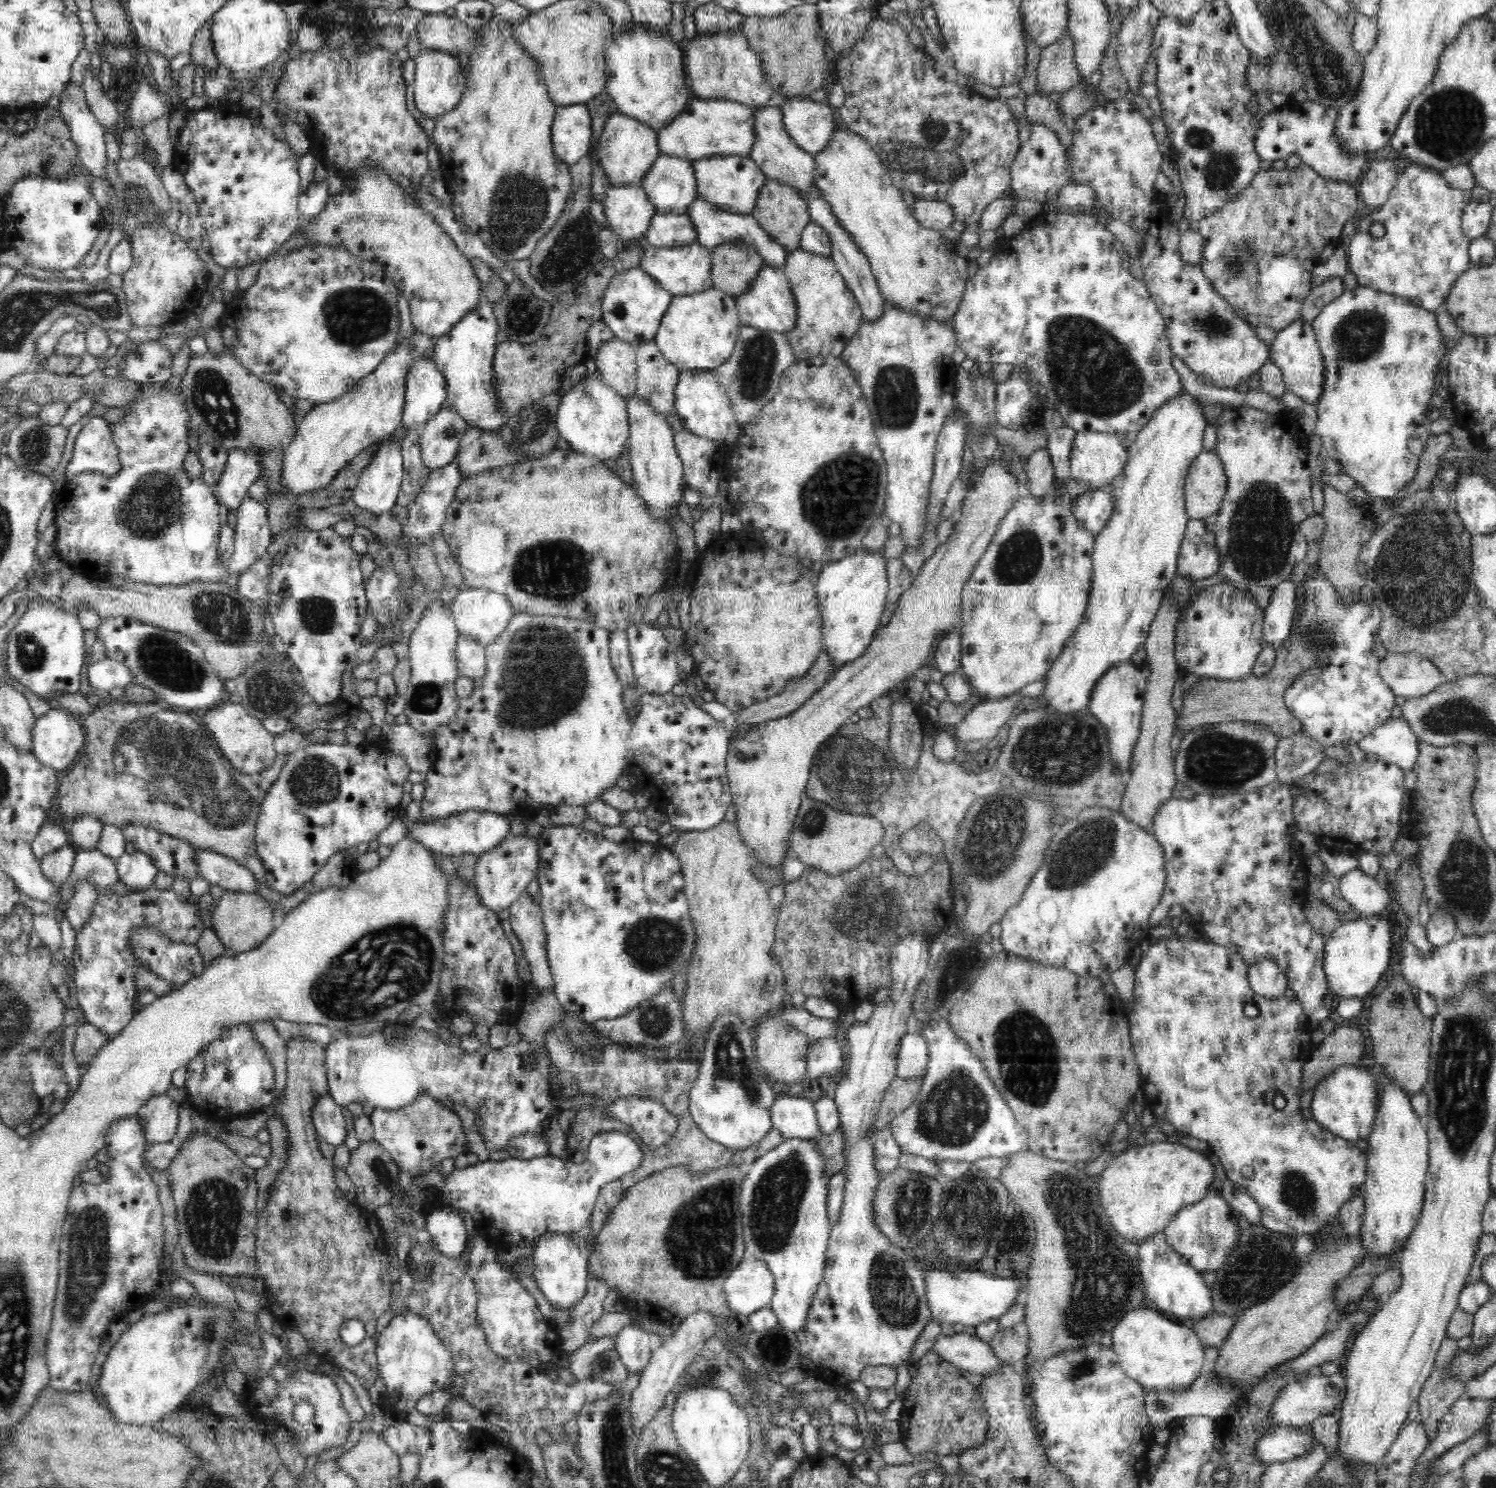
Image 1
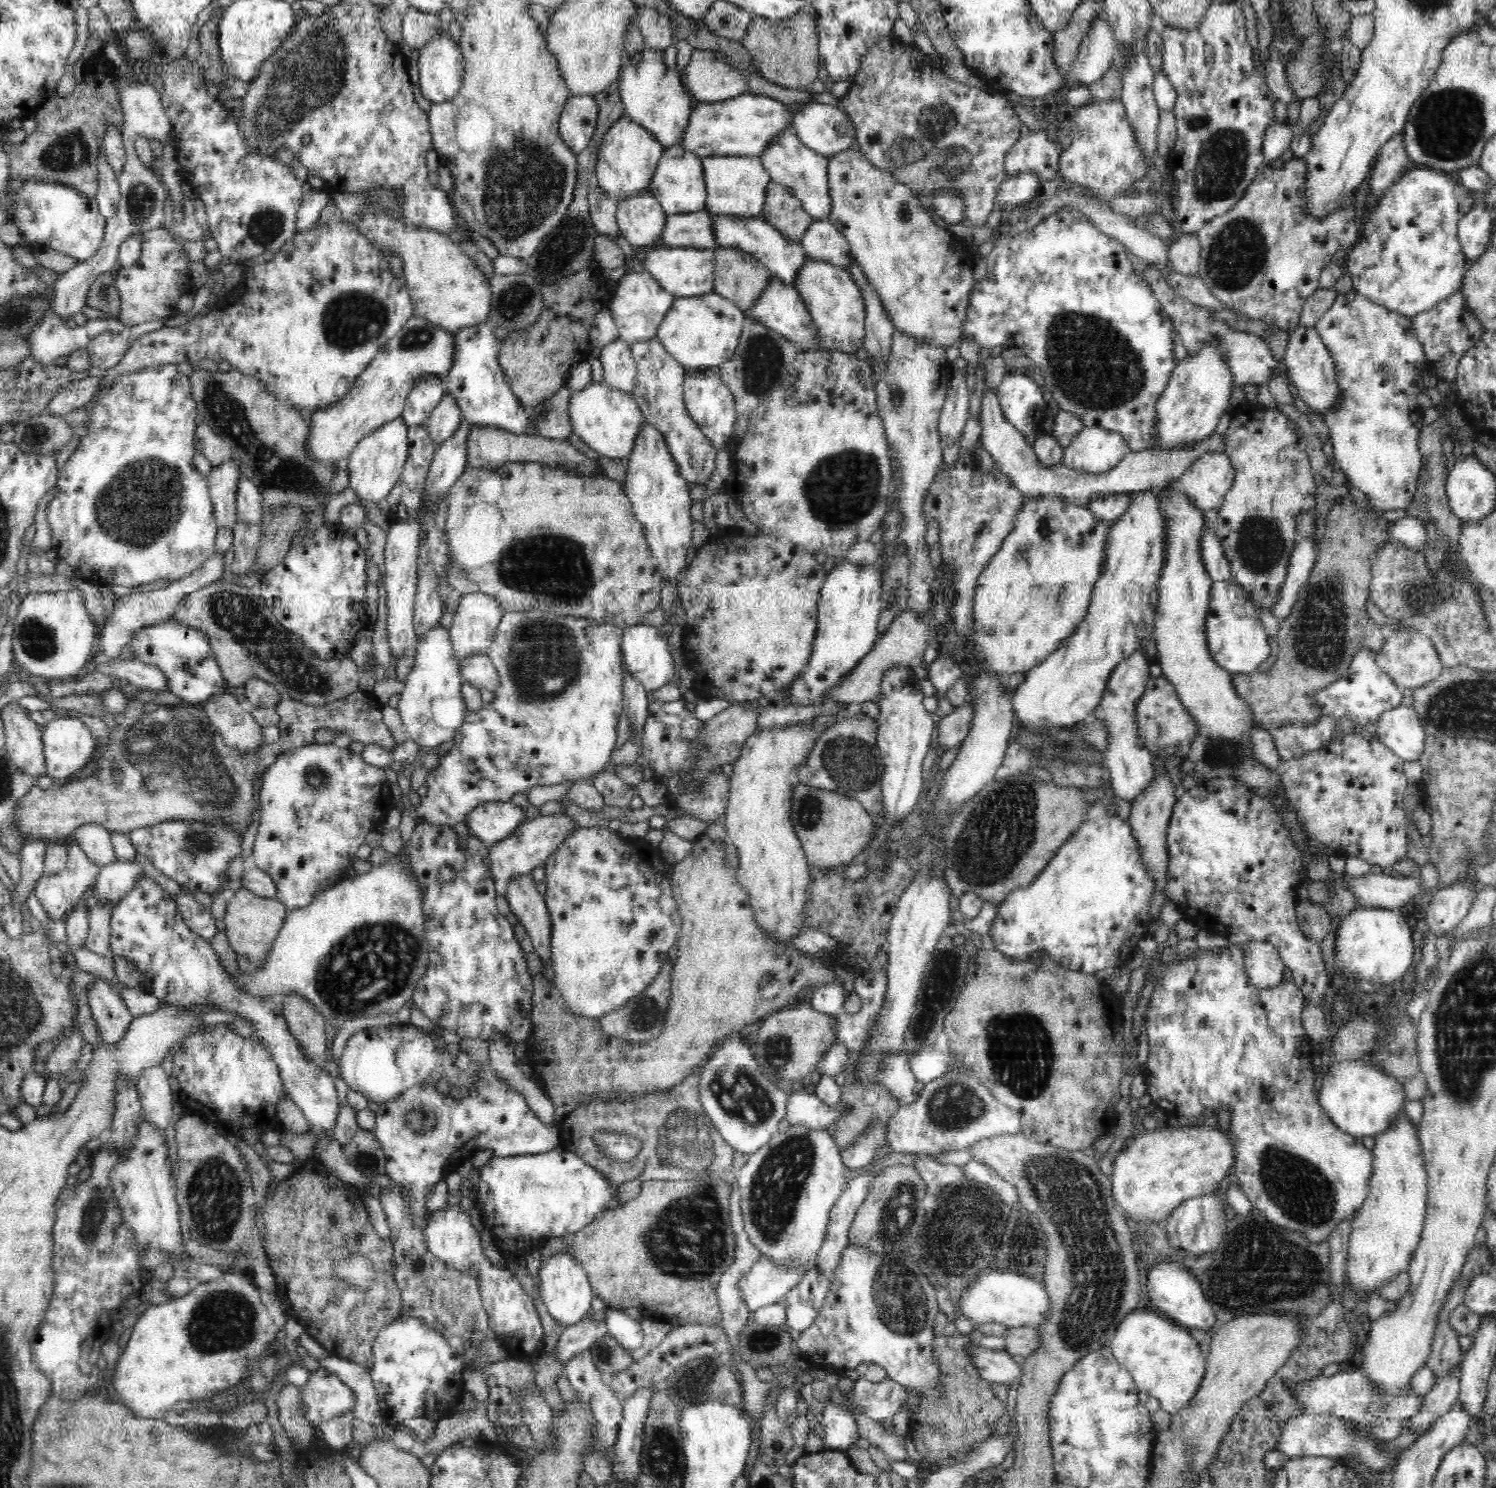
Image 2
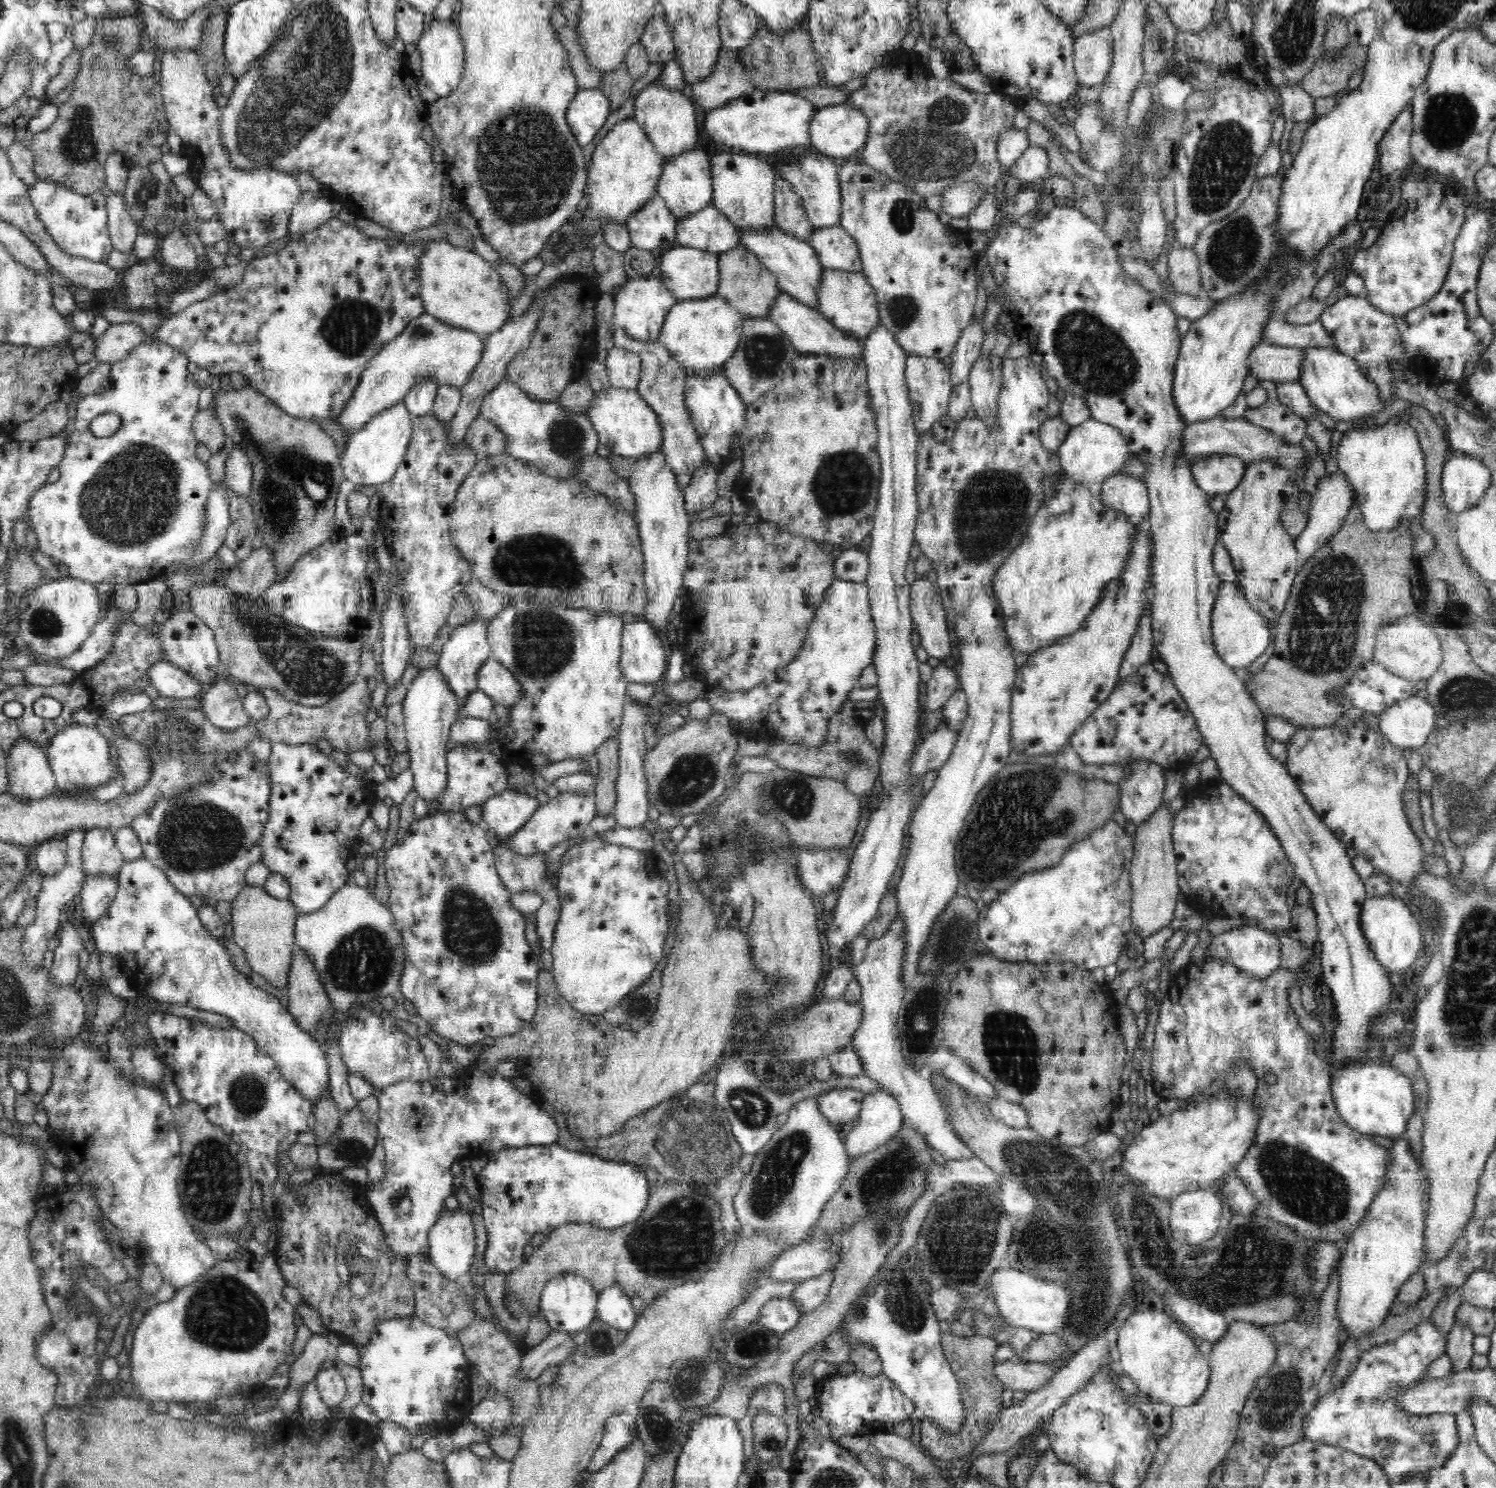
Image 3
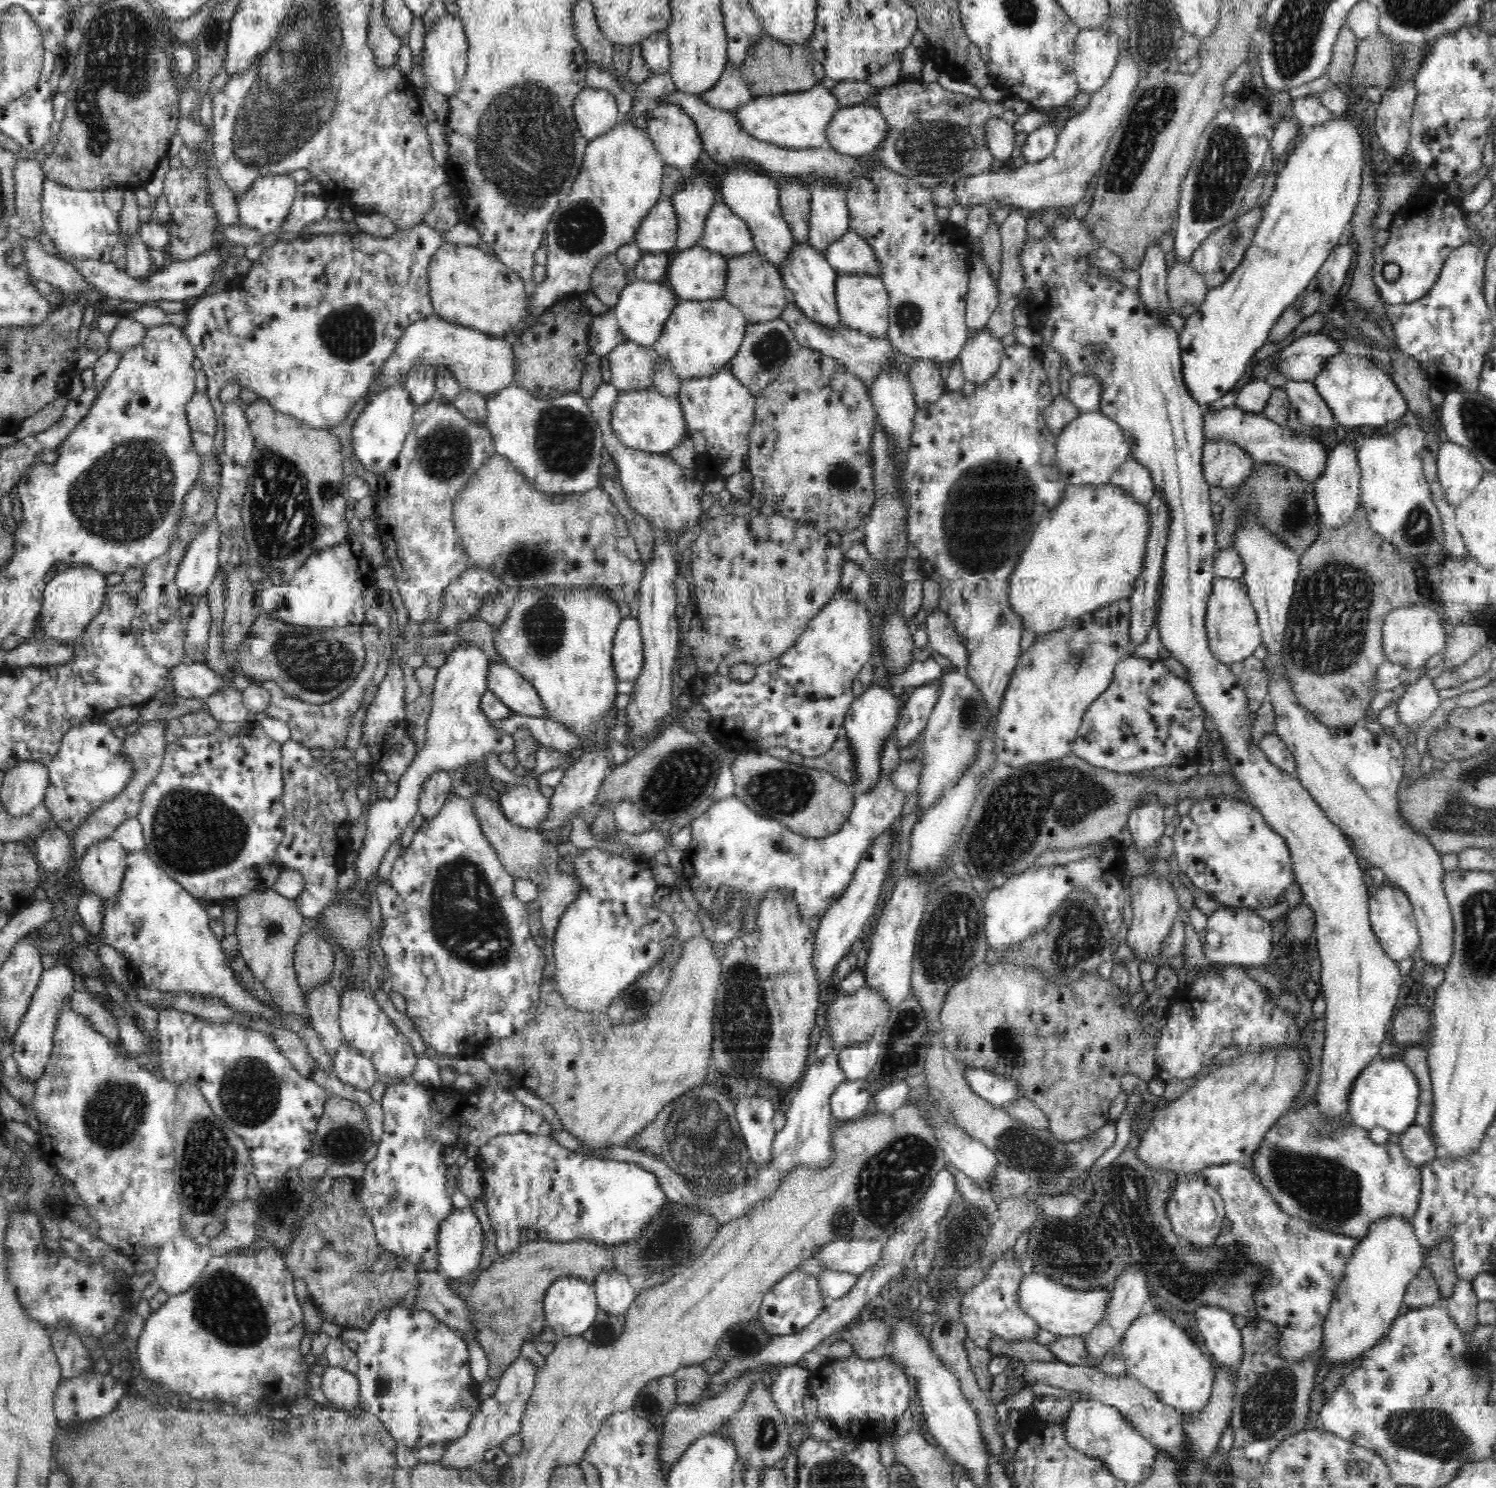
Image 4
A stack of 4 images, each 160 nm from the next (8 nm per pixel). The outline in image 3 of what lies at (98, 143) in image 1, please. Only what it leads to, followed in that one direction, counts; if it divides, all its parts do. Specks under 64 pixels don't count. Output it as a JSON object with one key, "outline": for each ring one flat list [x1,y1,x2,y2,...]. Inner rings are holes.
{"outline":[[106,190,104,192,107,227,115,253,132,257,132,247,140,233,140,228,128,214,123,195]]}

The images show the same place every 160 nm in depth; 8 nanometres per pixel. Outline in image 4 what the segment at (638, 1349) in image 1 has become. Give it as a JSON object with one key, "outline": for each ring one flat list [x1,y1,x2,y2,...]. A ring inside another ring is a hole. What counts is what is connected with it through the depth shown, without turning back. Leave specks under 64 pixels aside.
{"outline":[[603,1273,593,1284,599,1310,612,1316,627,1316,628,1308,638,1294,634,1293,630,1280,621,1273]]}

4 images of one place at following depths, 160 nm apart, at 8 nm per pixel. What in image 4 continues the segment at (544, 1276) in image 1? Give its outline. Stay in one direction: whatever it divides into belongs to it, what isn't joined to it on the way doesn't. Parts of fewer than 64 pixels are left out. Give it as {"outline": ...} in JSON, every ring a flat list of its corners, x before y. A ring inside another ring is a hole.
{"outline":[[561,1277,552,1282,548,1290,546,1290,543,1306,546,1318,546,1327,550,1327,559,1337,583,1334,586,1330,588,1330,588,1328,590,1328,590,1326,594,1325,597,1313,599,1312,595,1286,590,1285,588,1282,579,1277]]}

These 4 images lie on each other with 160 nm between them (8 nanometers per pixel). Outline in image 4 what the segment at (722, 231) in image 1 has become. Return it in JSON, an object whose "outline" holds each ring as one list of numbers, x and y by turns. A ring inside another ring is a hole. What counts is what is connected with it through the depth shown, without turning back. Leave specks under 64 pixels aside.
{"outline":[[798,243,791,248,788,256,777,268,785,289,792,302,813,322,821,326,836,328,840,325,840,315,836,307,836,277,838,273,826,262,820,251,813,249,808,243]]}

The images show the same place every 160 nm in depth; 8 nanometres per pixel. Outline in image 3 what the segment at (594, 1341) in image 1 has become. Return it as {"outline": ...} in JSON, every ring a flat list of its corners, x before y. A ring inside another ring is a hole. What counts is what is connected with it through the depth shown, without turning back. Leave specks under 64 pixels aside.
{"outline":[[625,1410,607,1418,600,1446,588,1464,589,1471,596,1472,604,1468,634,1437,638,1437,635,1421,636,1418,627,1414]]}

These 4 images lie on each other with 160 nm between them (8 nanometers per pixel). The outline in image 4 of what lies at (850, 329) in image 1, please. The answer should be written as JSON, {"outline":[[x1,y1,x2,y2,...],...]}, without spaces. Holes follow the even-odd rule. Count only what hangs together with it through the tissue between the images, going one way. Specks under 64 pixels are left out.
{"outline":[[838,274,836,307,840,315,840,325,876,338,882,338,888,334,888,291,877,275]]}

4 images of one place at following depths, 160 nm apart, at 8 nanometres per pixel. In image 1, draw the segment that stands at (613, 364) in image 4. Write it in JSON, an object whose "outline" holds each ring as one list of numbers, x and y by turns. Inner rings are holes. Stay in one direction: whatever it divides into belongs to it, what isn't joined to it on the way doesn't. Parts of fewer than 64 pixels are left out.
{"outline":[[612,337,600,345,594,358,597,374,618,394,634,395,637,389,636,348,629,342]]}

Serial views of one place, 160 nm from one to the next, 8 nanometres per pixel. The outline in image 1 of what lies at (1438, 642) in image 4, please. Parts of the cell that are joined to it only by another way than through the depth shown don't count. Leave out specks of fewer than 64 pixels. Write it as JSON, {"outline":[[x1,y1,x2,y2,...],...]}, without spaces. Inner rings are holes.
{"outline":[[1388,651,1386,656,1379,662,1379,675,1396,696,1402,696,1402,698,1406,699,1416,696,1426,696,1436,686,1440,686,1440,684,1446,681,1440,669,1417,652,1404,652,1404,654,1396,652,1394,654]]}

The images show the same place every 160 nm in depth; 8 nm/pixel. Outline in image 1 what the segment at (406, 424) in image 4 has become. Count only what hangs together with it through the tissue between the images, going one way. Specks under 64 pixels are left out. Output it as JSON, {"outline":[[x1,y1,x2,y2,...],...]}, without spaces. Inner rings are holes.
{"outline":[[387,439,384,444,380,443,378,452,362,470,351,495,360,508,373,514,382,514,394,508,404,476,401,443]]}

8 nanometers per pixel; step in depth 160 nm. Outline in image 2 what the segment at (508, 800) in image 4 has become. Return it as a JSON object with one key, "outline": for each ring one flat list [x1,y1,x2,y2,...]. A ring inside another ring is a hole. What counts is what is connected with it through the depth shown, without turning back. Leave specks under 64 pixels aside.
{"outline":[[490,802,478,806,464,820,472,837,488,846,507,838,525,820,525,811,509,802]]}

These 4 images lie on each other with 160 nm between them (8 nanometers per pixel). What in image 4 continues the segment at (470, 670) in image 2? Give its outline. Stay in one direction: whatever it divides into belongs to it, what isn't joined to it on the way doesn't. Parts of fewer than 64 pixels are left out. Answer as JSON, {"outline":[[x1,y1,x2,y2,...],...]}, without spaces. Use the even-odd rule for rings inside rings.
{"outline":[[491,664,487,686,514,714,545,718,546,711,538,691,512,667]]}

